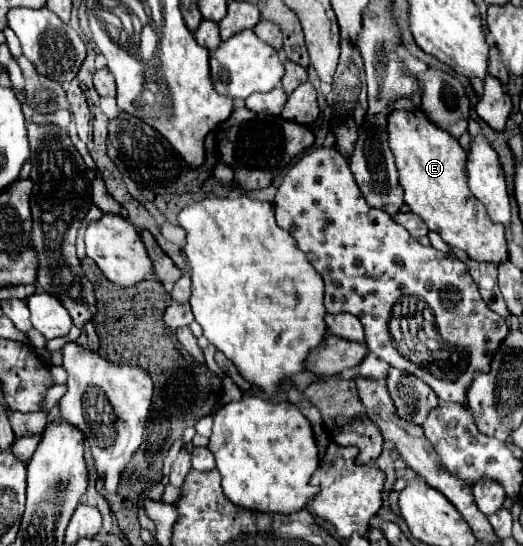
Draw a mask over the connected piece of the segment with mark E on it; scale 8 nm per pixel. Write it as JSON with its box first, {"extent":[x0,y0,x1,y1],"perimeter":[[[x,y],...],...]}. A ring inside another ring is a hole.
{"extent":[387,99,507,263],"perimeter":[[[409,99],[399,101],[387,117],[389,149],[395,155],[399,183],[403,187],[405,203],[419,215],[427,227],[443,237],[445,243],[463,249],[473,261],[501,263],[507,259],[505,229],[491,223],[485,207],[473,197],[467,183],[467,155],[461,145],[441,127],[431,123],[425,113]]]}

